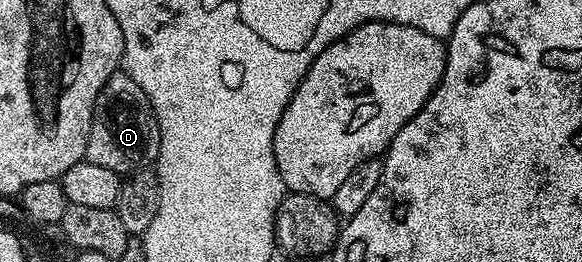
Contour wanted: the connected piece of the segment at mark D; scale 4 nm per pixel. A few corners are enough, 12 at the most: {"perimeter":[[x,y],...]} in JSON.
{"perimeter":[[118,72],[93,109],[84,161],[128,176],[152,167],[161,129]]}

